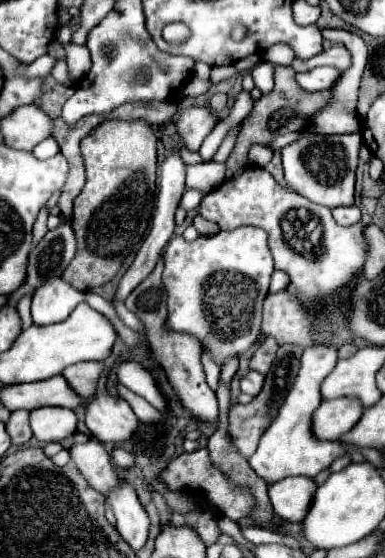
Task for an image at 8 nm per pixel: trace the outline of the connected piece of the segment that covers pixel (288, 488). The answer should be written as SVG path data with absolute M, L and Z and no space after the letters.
M286 477L268 487L268 497L272 501L274 513L288 521L300 523L310 507L316 485L308 477Z

